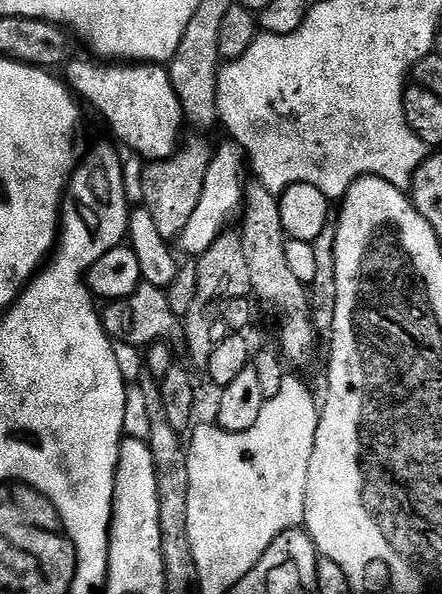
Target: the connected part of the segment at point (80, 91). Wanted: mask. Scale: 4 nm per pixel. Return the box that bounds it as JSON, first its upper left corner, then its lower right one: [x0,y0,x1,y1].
[64,58,183,143]

